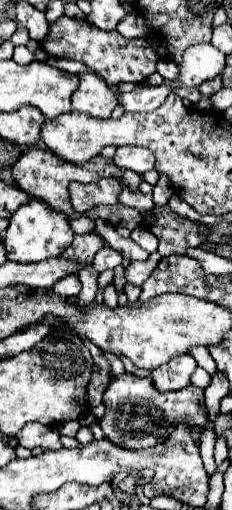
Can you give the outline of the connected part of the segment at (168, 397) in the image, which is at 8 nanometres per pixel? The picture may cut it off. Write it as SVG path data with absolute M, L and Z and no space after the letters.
M132 374L110 378L102 404L106 406L106 414L98 420L98 424L104 430L104 438L120 448L152 448L166 440L178 424L206 426L208 420L204 390L188 386L178 392L162 394L154 388L152 378L136 378Z

